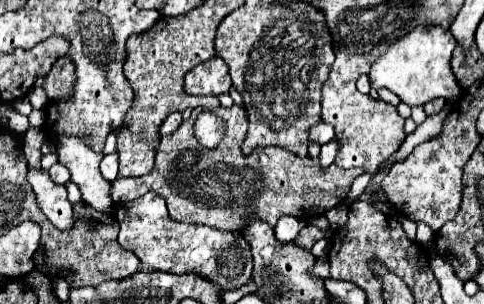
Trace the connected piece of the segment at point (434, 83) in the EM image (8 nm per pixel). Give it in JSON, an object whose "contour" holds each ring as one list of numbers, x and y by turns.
{"contour":[[416,27,412,33,406,33,402,39,390,45,390,49,372,65,370,83,372,89,388,87,394,91,404,103,424,105,436,97,444,97,450,103,456,103,462,87,450,69,452,51,456,47,456,39,450,31,442,27]]}

